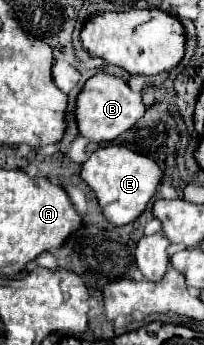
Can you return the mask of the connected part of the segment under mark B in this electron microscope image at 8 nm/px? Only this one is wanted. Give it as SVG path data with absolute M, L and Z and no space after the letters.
M100 72L86 80L84 88L76 96L76 124L80 134L90 142L112 142L120 134L124 134L128 128L132 128L142 114L146 112L146 106L142 102L142 94L136 94L128 88L126 80L110 76L106 72Z

